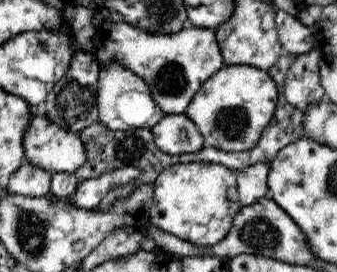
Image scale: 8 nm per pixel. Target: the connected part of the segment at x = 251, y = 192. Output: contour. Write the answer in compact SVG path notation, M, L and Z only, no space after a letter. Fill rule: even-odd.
M259 163L238 171L238 195L242 206L252 205L258 198L269 197L267 184L269 169L268 163Z

